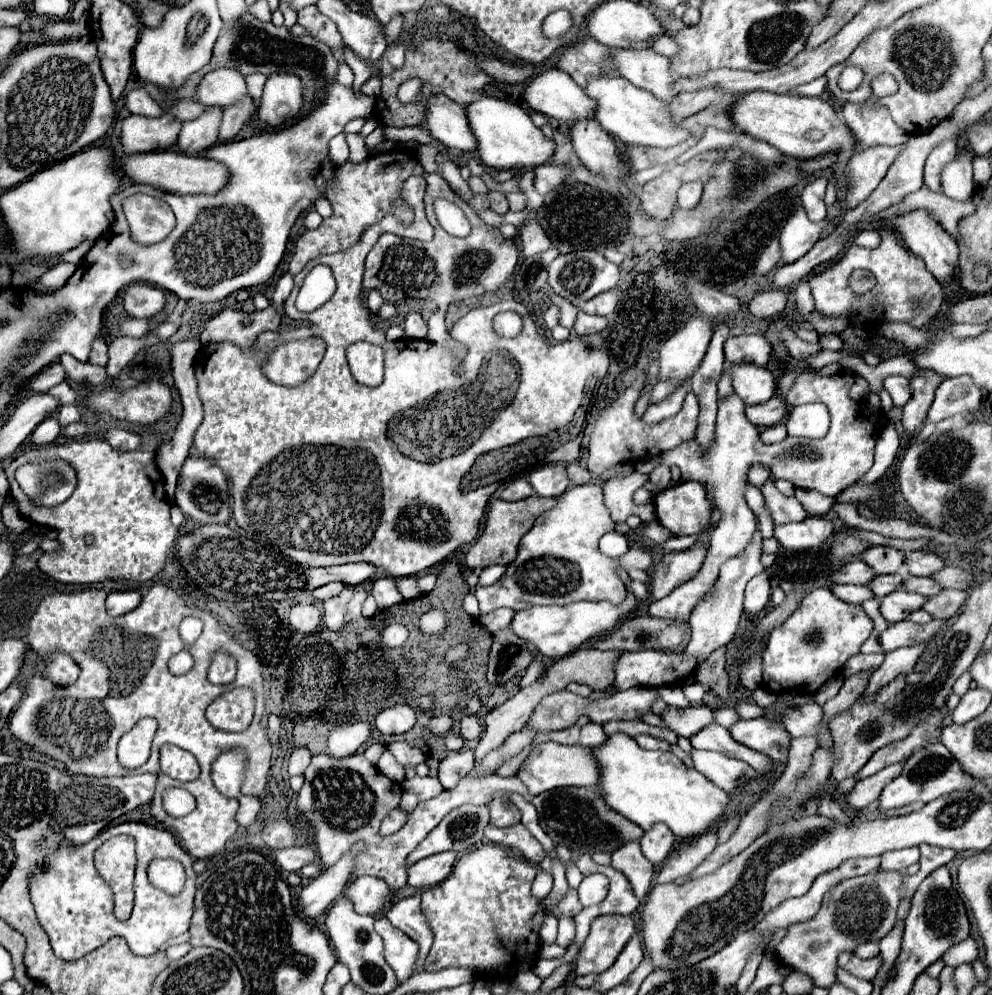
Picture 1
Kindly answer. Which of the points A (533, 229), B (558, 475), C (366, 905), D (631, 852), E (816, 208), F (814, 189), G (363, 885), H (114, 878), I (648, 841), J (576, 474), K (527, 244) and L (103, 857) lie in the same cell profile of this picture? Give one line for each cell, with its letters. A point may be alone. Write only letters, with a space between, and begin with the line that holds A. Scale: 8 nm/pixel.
A K
B
C G
D
E F
H L
I
J

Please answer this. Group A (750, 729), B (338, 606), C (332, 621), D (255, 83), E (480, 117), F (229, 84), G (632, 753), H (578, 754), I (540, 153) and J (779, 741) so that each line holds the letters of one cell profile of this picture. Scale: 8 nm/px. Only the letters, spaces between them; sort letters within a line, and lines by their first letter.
A J
B C
D
E I
F
G
H

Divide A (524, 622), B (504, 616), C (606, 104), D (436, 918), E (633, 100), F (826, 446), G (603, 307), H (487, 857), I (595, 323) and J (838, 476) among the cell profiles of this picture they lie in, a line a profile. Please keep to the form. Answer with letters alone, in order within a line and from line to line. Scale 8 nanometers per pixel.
A
B
C E
D H
F J
G
I

